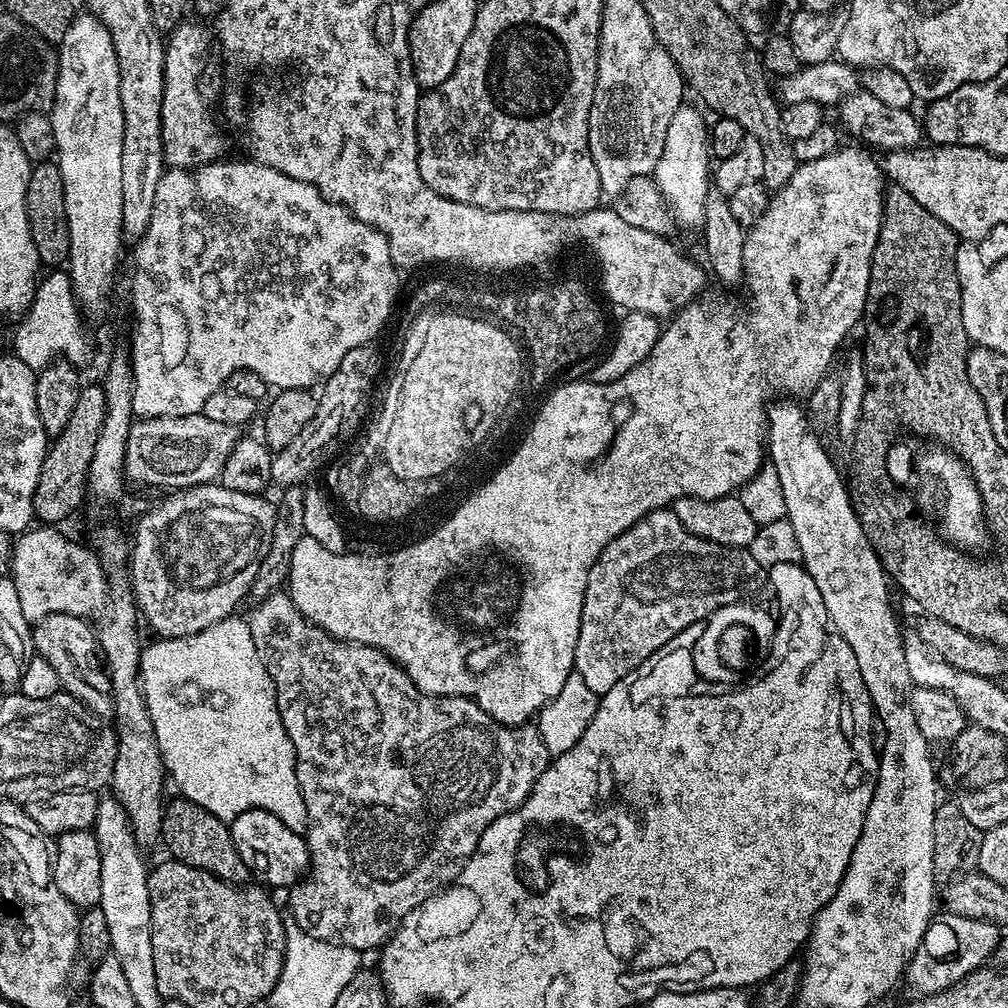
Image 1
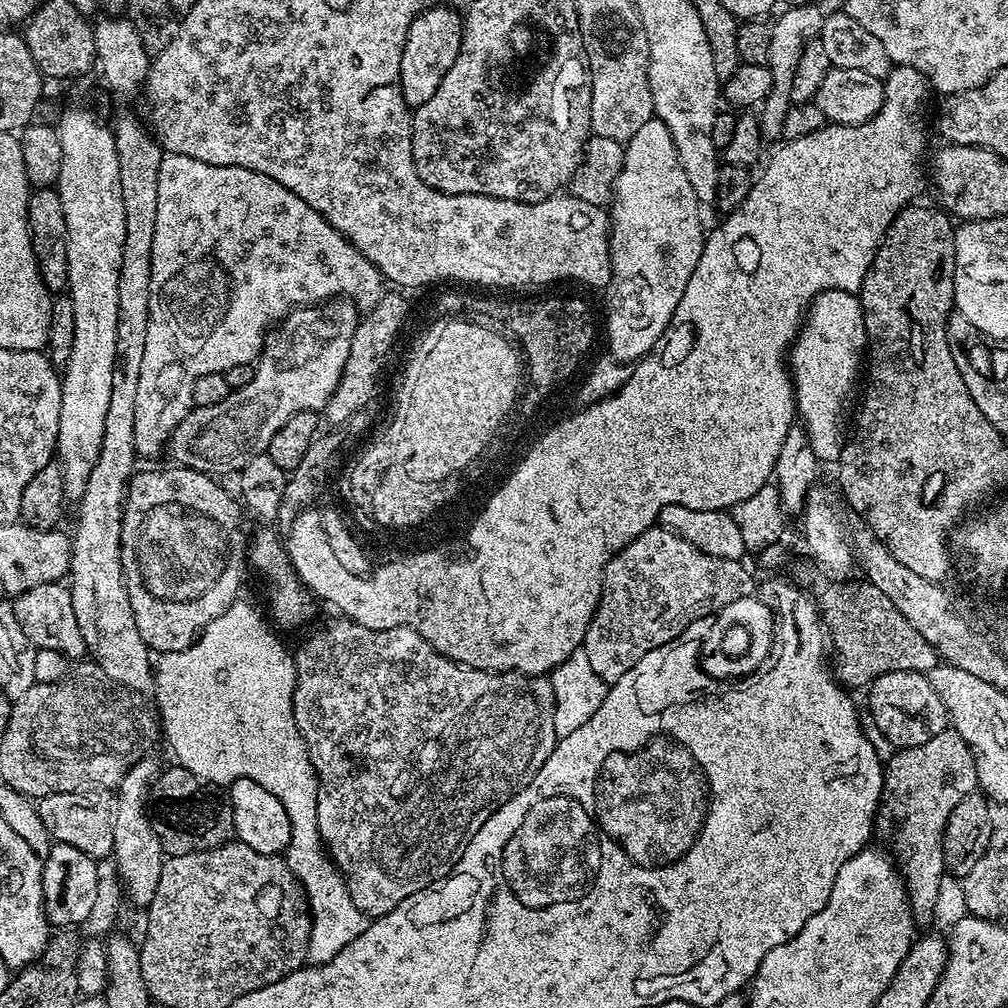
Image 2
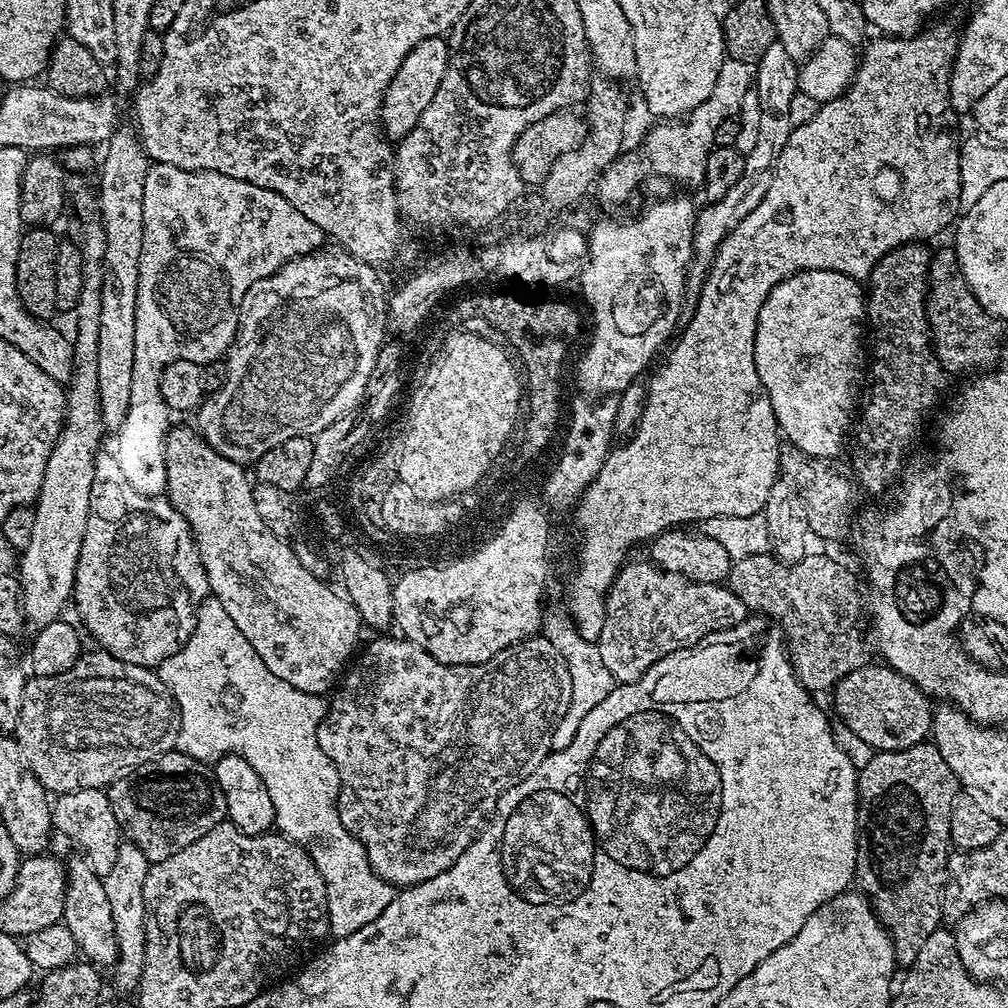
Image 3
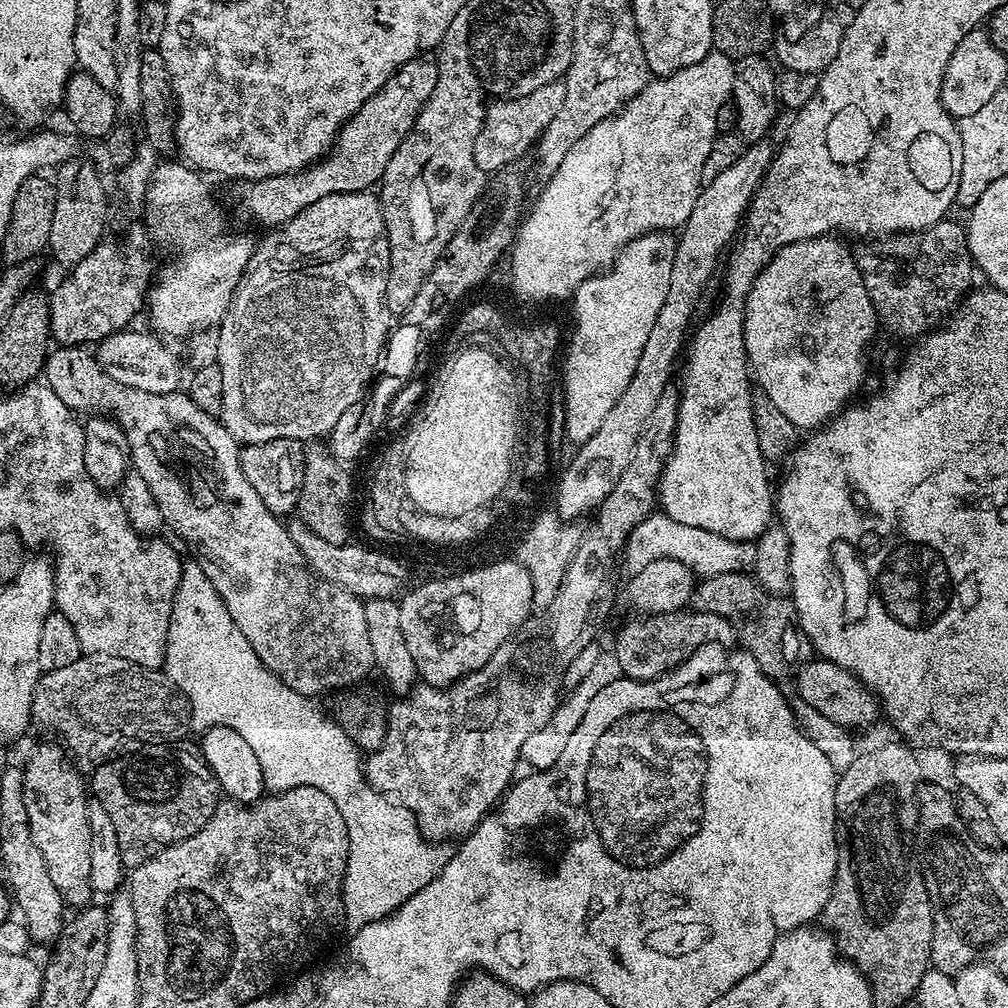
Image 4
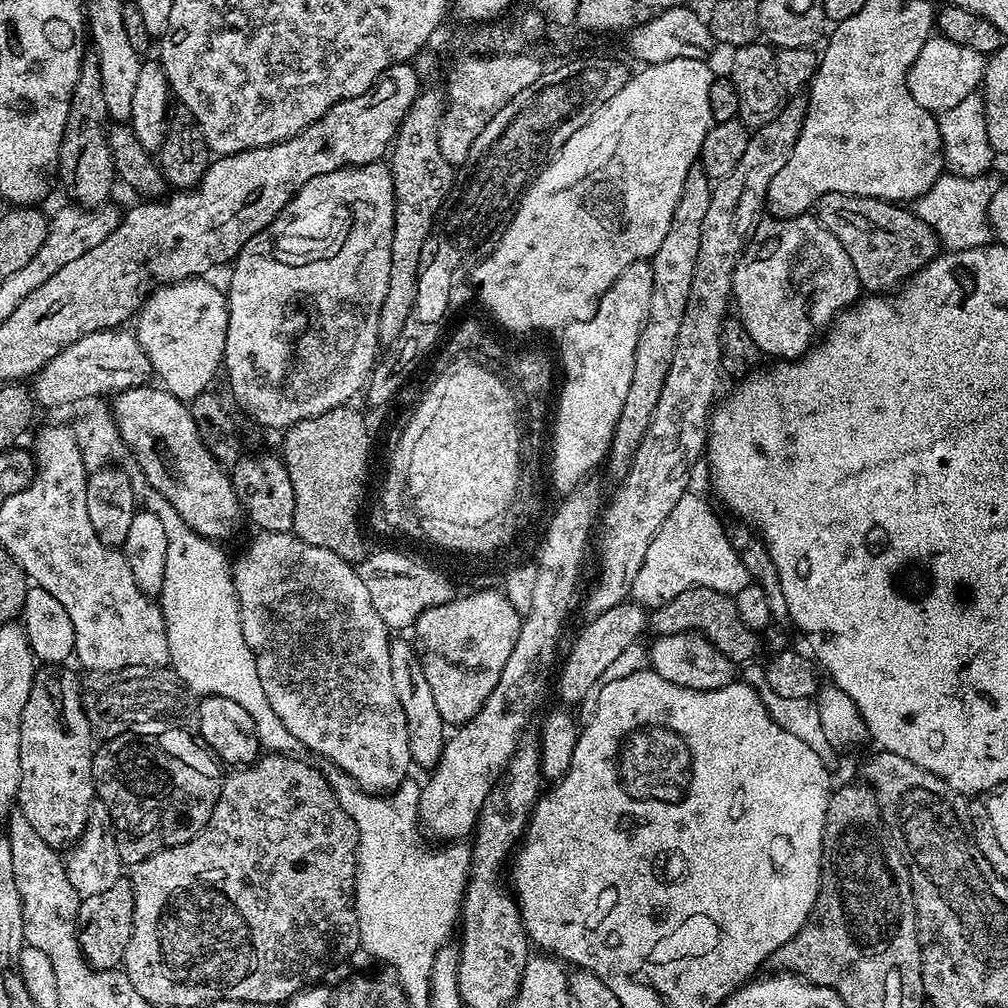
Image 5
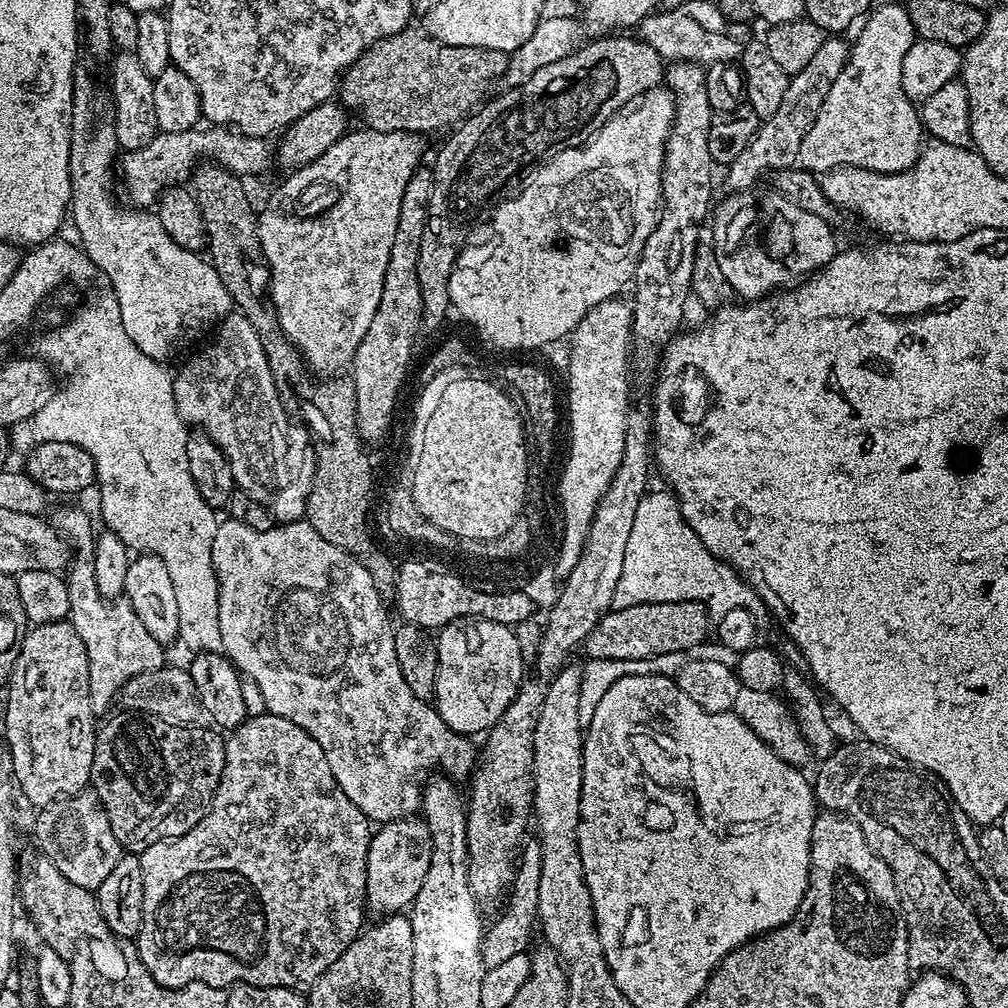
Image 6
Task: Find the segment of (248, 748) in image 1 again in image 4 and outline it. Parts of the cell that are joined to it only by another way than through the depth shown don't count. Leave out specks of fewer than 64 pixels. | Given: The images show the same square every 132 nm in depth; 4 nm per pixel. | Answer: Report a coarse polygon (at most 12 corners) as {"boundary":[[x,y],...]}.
{"boundary":[[184,565],[164,667],[192,728],[230,726],[269,793],[314,786],[348,836],[387,796],[315,699]]}

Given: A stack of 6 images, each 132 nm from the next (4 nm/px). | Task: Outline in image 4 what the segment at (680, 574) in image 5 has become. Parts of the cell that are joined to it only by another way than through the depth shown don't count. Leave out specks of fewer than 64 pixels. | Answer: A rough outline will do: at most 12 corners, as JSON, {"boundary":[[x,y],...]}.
{"boundary":[[648,516],[628,535],[629,573],[658,558],[697,577],[751,573],[756,545]]}

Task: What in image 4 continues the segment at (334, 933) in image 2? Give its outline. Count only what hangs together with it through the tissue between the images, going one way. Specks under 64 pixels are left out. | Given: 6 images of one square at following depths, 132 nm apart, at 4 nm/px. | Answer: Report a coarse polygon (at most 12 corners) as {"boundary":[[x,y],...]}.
{"boundary":[[387,797],[348,836],[343,902],[352,930],[380,921],[452,853]]}

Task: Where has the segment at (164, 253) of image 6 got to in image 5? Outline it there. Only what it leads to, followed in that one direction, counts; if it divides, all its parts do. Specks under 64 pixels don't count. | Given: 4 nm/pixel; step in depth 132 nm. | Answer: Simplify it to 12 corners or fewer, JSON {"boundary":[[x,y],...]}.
{"boundary":[[193,278],[157,287],[135,338],[191,402],[224,362],[228,298]]}

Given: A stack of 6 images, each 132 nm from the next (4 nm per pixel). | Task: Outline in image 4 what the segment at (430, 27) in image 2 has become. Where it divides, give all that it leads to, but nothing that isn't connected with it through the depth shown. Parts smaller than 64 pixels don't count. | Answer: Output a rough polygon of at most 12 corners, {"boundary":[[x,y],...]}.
{"boundary":[[437,61],[406,62],[302,172],[236,192],[275,230],[384,176],[434,94]]}

